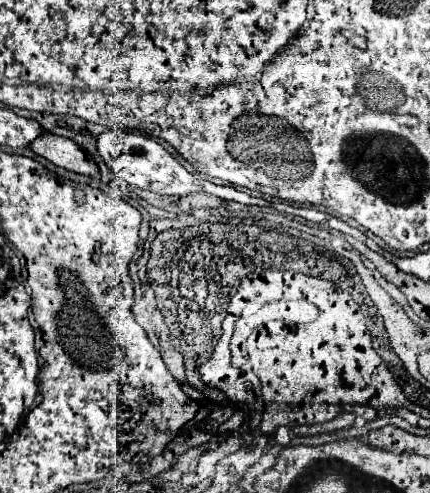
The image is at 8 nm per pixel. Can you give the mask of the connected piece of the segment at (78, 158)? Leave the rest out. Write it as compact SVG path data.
M45 132L43 136L35 138L29 144L29 148L35 154L39 154L39 156L47 158L49 162L53 162L55 166L67 168L71 172L79 172L79 174L87 174L87 176L95 176L99 172L95 160L91 158L91 154L81 150L69 138L61 138L61 136L55 136L51 132Z

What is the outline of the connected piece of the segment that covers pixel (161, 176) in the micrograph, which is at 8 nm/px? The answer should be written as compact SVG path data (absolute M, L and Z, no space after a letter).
M107 130L103 134L99 134L97 138L97 150L99 154L103 156L103 160L111 166L111 170L123 178L125 182L137 186L137 188L145 188L145 190L155 190L155 192L161 192L161 194L189 194L189 192L211 192L219 198L223 198L223 201L235 201L246 206L261 206L271 207L279 212L285 212L286 214L293 214L305 218L305 220L315 220L315 222L329 222L333 216L331 214L325 214L325 212L317 212L317 210L309 210L309 208L296 208L291 205L285 206L285 202L279 199L273 201L267 201L257 196L251 196L247 192L241 192L233 186L221 186L221 184L211 184L191 172L187 172L179 162L177 158L173 158L159 142L155 142L153 138L149 136L143 136L143 134L135 134L135 132L125 132L125 130Z

